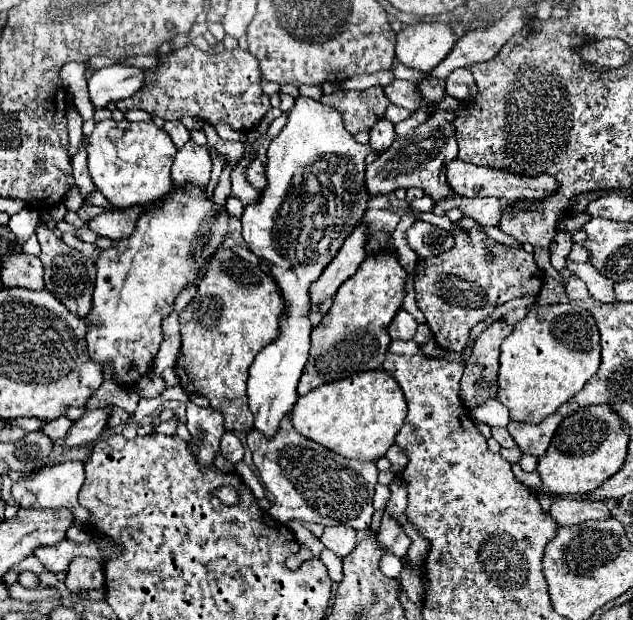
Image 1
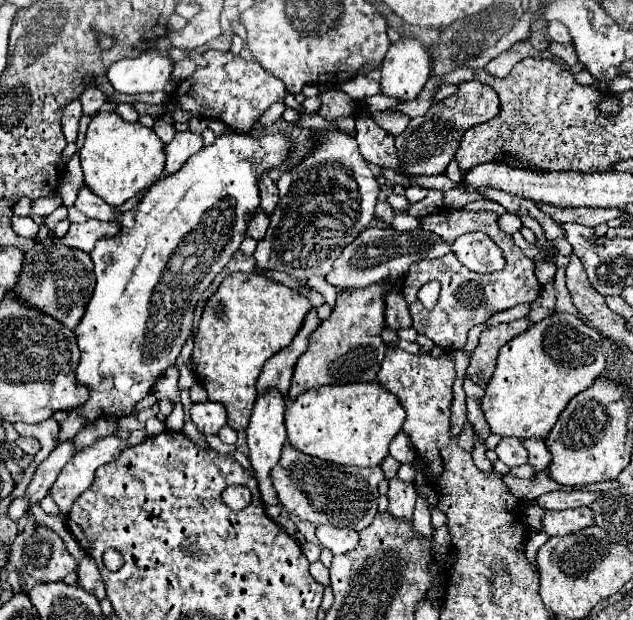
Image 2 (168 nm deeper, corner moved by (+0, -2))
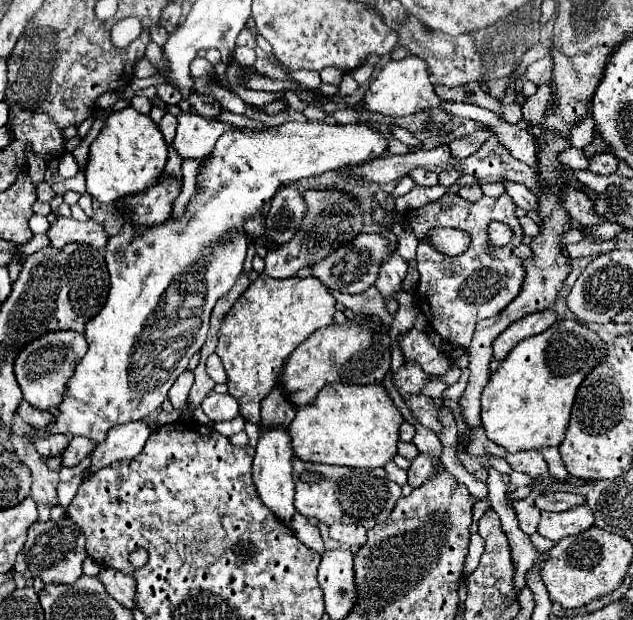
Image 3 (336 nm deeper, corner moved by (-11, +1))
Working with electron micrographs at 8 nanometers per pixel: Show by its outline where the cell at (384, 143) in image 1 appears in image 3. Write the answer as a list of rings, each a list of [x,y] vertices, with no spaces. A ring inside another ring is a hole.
[[[414,169],[410,173],[410,177],[416,185],[422,185],[422,187],[430,187],[430,185],[438,183],[438,175],[432,173],[432,171],[426,171],[426,169]]]

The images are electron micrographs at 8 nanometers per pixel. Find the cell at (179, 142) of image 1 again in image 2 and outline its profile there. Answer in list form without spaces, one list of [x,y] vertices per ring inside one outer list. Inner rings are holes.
[[[155,120],[153,130],[155,130],[155,134],[157,134],[165,144],[169,144],[169,140],[173,140],[173,136],[175,136],[173,124],[165,124],[165,122],[159,122],[159,120]]]

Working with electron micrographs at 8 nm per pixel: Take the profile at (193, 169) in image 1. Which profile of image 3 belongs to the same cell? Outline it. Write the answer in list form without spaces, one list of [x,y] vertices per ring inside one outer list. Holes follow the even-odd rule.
[[[182,113],[178,117],[178,131],[172,147],[182,159],[202,161],[226,129],[230,127],[218,119],[206,119],[196,113]]]

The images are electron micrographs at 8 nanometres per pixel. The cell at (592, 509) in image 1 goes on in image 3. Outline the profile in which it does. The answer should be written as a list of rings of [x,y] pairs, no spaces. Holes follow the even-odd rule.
[[[582,503],[562,513],[542,513],[538,533],[556,543],[562,537],[578,535],[580,531],[586,531],[592,525],[594,525],[594,513],[592,509],[588,509],[586,503]]]

